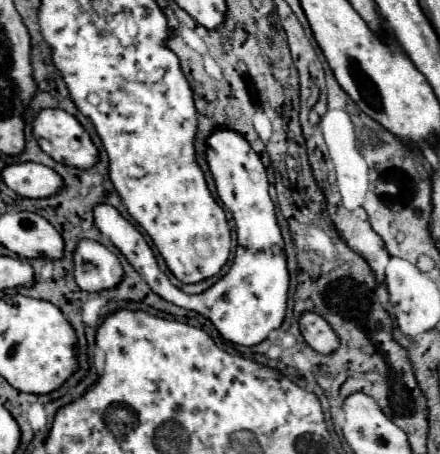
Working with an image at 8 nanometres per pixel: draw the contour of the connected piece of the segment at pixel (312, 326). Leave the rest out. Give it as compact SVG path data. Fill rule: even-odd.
M304 312L298 322L300 322L302 338L316 352L330 354L338 348L338 336L334 334L330 324L322 316L318 316L314 312Z

